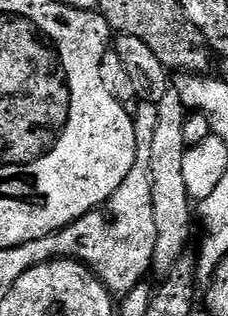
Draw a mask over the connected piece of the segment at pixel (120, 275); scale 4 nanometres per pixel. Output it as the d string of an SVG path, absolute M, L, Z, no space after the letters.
M139 163L105 205L59 232L45 235L45 239L33 239L33 243L19 245L19 273L25 275L25 271L50 261L74 259L82 261L108 293L126 295L144 284L146 277L143 276L152 272L156 247L157 219L154 218L151 171L146 164Z

